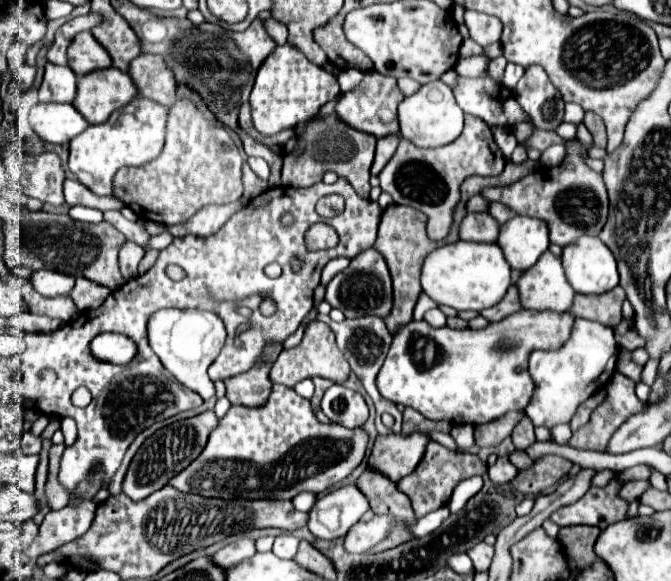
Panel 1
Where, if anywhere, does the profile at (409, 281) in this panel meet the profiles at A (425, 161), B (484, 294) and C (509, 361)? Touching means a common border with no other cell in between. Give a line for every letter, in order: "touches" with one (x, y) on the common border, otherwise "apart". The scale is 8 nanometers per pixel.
A: touches (426, 220)
B: touches (423, 264)
C: touches (402, 325)

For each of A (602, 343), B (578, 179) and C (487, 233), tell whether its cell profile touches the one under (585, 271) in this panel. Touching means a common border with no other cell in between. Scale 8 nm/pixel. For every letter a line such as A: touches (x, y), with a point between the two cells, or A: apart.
A: apart
B: touches (581, 236)
C: apart

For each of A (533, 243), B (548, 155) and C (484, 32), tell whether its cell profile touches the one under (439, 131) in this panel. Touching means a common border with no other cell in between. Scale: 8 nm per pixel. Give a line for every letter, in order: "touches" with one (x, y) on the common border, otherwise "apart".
A: apart
B: apart
C: apart

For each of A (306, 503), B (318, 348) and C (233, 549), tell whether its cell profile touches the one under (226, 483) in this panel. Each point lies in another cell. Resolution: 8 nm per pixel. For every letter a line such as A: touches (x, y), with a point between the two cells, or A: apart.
A: touches (305, 491)
B: touches (283, 385)
C: apart

